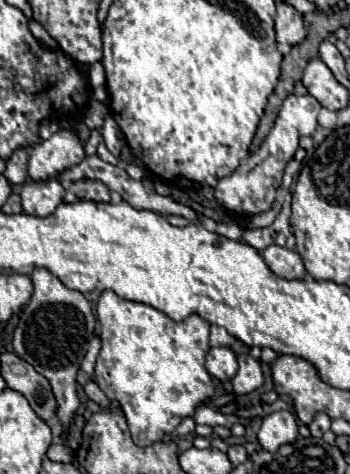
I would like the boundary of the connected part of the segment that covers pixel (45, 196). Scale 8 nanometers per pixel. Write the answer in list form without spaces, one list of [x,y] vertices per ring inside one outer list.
[[[57,179],[25,183],[21,191],[23,213],[35,215],[35,217],[47,217],[63,201],[63,195],[65,195],[65,189]]]

